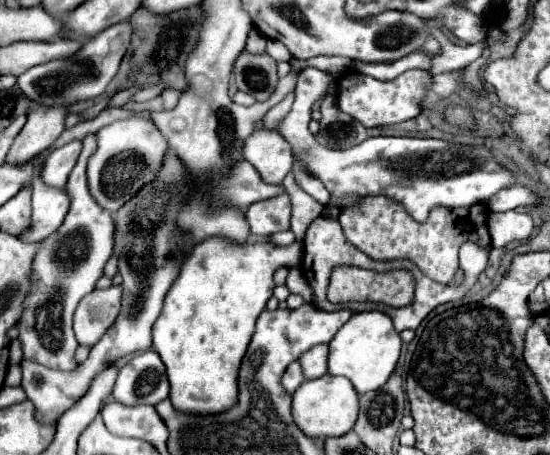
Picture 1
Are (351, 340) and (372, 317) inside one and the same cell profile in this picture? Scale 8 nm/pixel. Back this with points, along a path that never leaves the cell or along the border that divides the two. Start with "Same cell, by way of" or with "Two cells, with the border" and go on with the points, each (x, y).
Same cell, by way of (359, 328)

